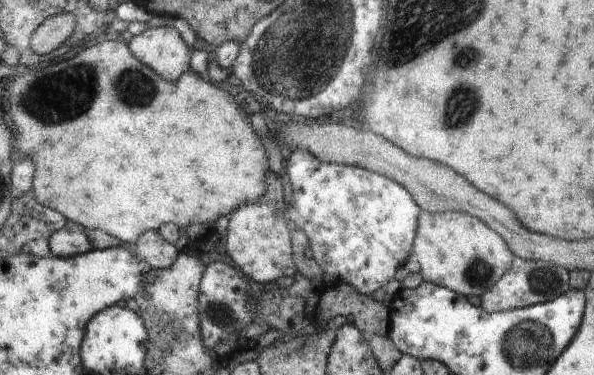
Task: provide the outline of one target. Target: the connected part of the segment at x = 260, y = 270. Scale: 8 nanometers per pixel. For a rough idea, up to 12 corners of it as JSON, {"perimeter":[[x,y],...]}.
{"perimeter":[[281,174],[231,213],[229,257],[259,283],[295,278]]}

